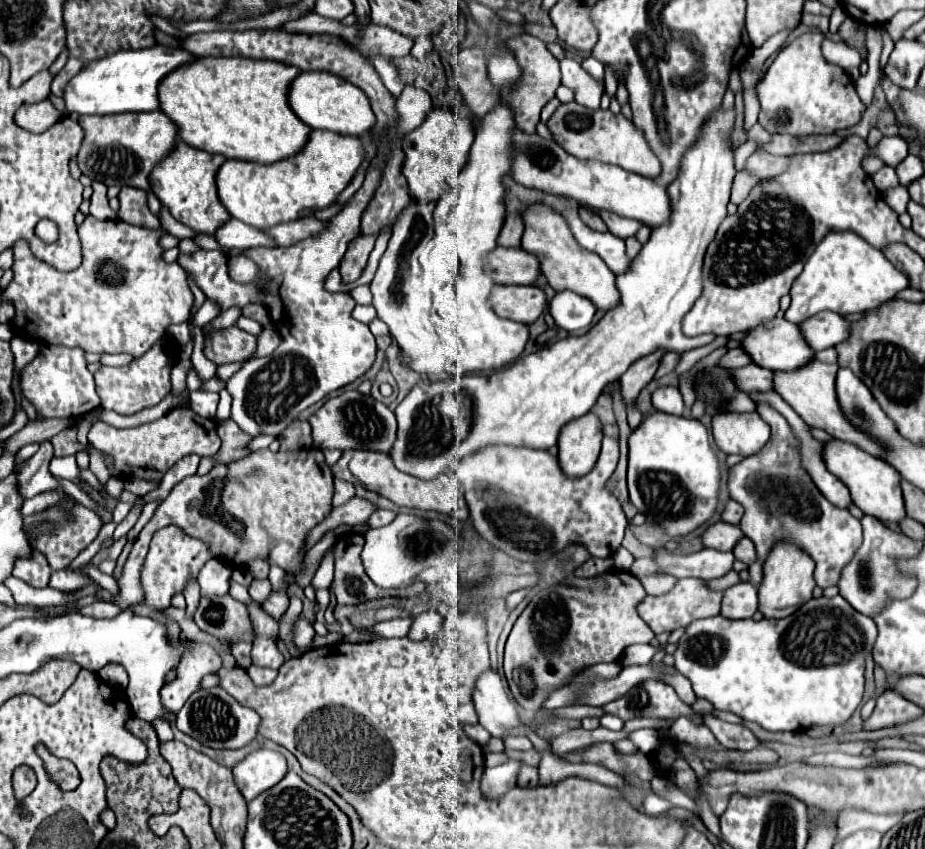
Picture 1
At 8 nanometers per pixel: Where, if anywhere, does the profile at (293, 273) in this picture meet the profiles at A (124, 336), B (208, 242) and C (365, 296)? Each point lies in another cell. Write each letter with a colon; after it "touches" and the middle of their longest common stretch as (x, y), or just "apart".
A: touches (183, 269)
B: touches (213, 249)
C: touches (353, 298)

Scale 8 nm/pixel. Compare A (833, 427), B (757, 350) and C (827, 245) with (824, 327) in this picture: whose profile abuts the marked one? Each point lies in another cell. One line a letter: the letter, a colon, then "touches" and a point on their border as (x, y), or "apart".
A: touches (825, 349)
B: touches (806, 339)
C: touches (823, 311)

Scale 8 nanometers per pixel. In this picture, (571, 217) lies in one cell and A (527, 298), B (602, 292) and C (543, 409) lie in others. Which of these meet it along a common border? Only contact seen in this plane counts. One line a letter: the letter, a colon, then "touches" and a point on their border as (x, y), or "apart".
A: apart
B: touches (584, 247)
C: touches (630, 262)

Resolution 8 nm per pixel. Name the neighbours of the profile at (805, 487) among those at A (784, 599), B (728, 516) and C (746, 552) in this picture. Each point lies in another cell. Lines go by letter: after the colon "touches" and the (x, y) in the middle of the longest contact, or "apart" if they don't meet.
A: touches (800, 548)
B: touches (742, 506)
C: touches (755, 549)

